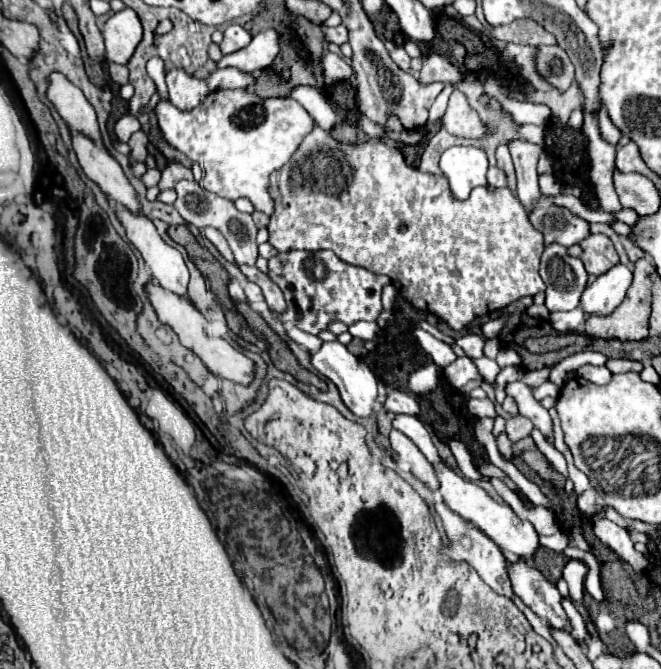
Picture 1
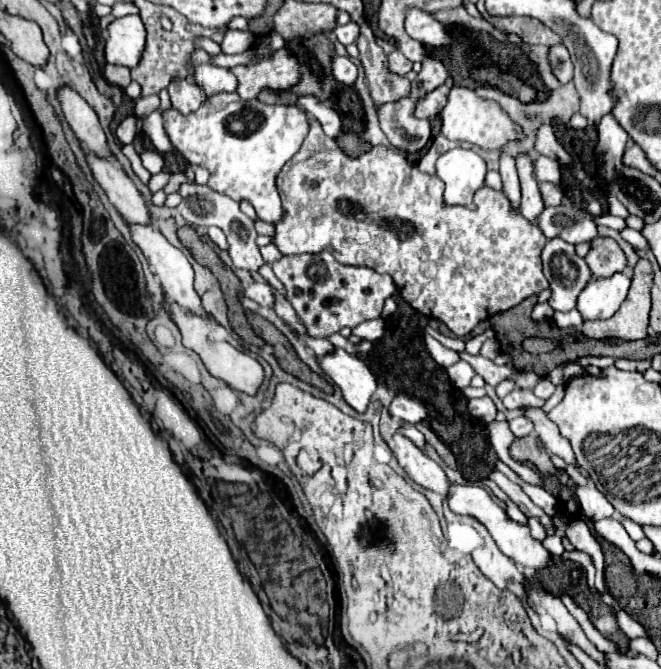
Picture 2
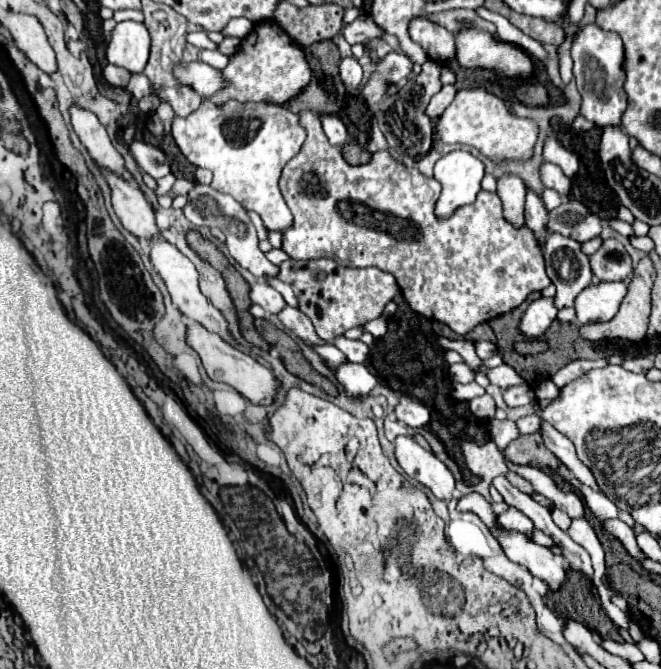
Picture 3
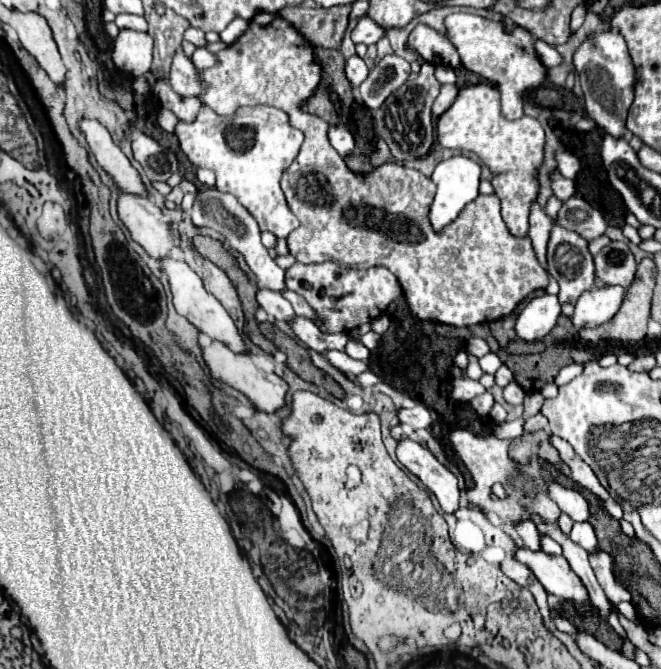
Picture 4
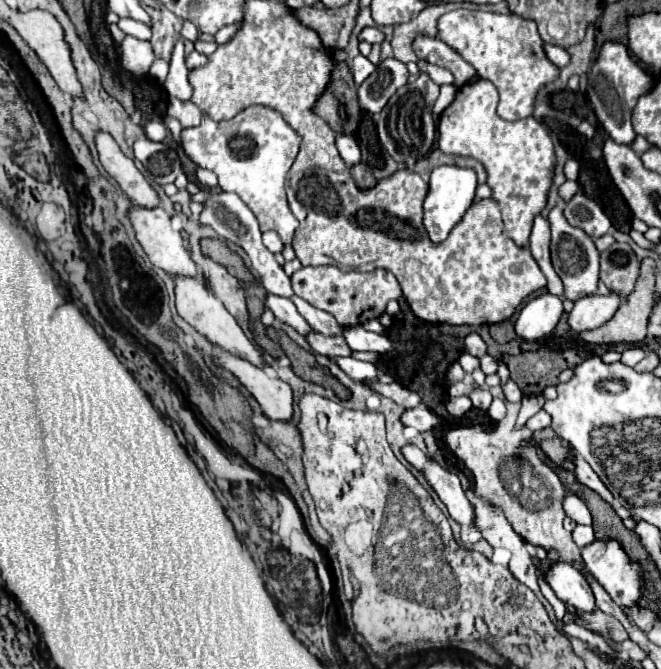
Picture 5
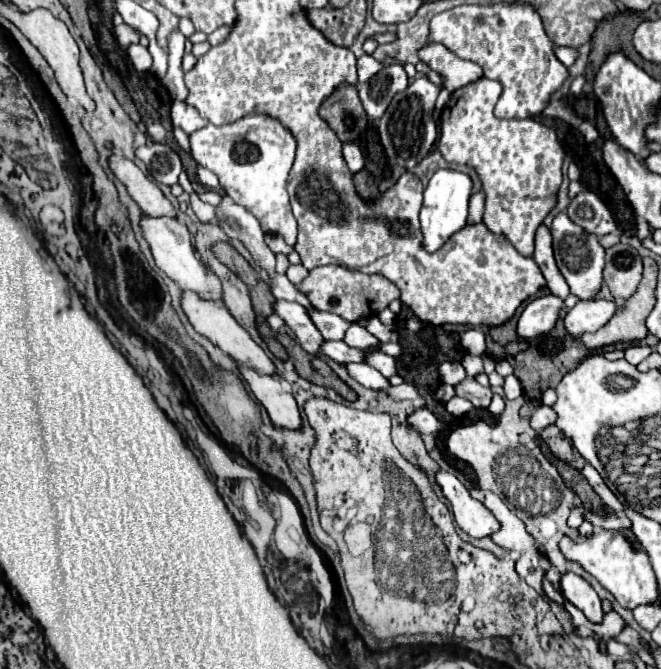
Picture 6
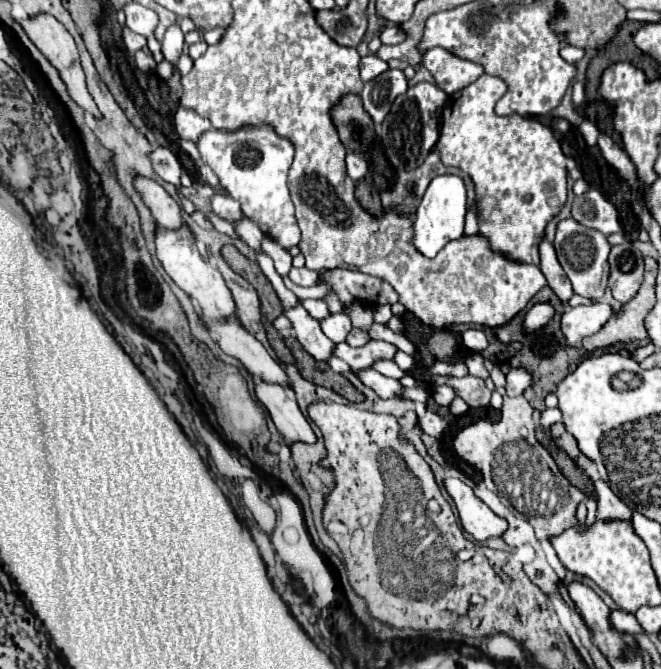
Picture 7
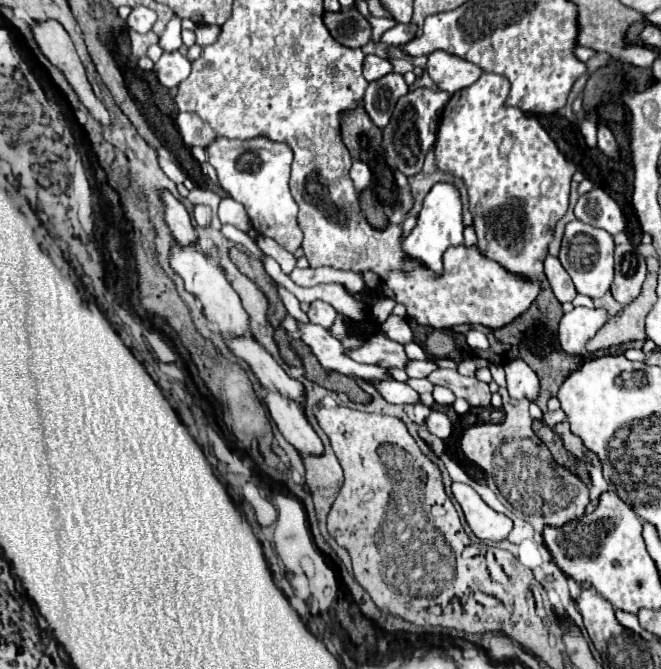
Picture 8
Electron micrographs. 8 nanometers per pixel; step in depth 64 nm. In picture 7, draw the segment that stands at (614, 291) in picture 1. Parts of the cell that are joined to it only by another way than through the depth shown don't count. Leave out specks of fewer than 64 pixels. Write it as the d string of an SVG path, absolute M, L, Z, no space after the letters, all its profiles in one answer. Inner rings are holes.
M604 302L576 306L562 314L562 334L568 346L582 346L586 336L596 334L612 316L612 308Z

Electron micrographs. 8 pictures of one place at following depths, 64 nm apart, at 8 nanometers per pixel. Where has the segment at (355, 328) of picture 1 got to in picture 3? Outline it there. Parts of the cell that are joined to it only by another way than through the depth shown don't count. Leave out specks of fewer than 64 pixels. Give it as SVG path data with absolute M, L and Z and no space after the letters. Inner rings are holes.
M380 316L380 318L372 320L372 322L368 322L364 328L366 328L366 332L370 332L374 338L380 338L380 336L386 334L386 318Z

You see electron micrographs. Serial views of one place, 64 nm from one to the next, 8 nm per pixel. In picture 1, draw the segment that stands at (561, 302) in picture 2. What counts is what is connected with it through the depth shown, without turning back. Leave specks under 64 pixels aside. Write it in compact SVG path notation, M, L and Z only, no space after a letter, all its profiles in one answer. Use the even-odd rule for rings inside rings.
M548 244L542 252L540 276L546 284L546 308L574 310L584 292L588 272L580 258L572 258L562 244Z

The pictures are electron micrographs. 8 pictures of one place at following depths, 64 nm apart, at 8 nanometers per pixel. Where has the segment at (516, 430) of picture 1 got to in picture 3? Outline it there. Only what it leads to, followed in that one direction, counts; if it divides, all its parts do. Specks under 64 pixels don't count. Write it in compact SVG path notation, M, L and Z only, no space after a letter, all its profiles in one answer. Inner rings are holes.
M530 414L530 416L524 416L518 420L518 430L520 430L520 434L532 434L532 432L540 430L540 424L542 424L540 414Z

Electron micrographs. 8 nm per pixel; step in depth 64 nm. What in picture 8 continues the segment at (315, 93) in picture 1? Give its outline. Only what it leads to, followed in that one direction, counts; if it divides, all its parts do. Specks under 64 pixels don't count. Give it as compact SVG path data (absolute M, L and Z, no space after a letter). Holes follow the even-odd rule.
M354 160L352 164L352 170L350 170L350 176L354 180L354 186L356 186L356 192L364 192L370 188L370 180L372 180L372 174L370 174L370 168L360 162L360 160Z

